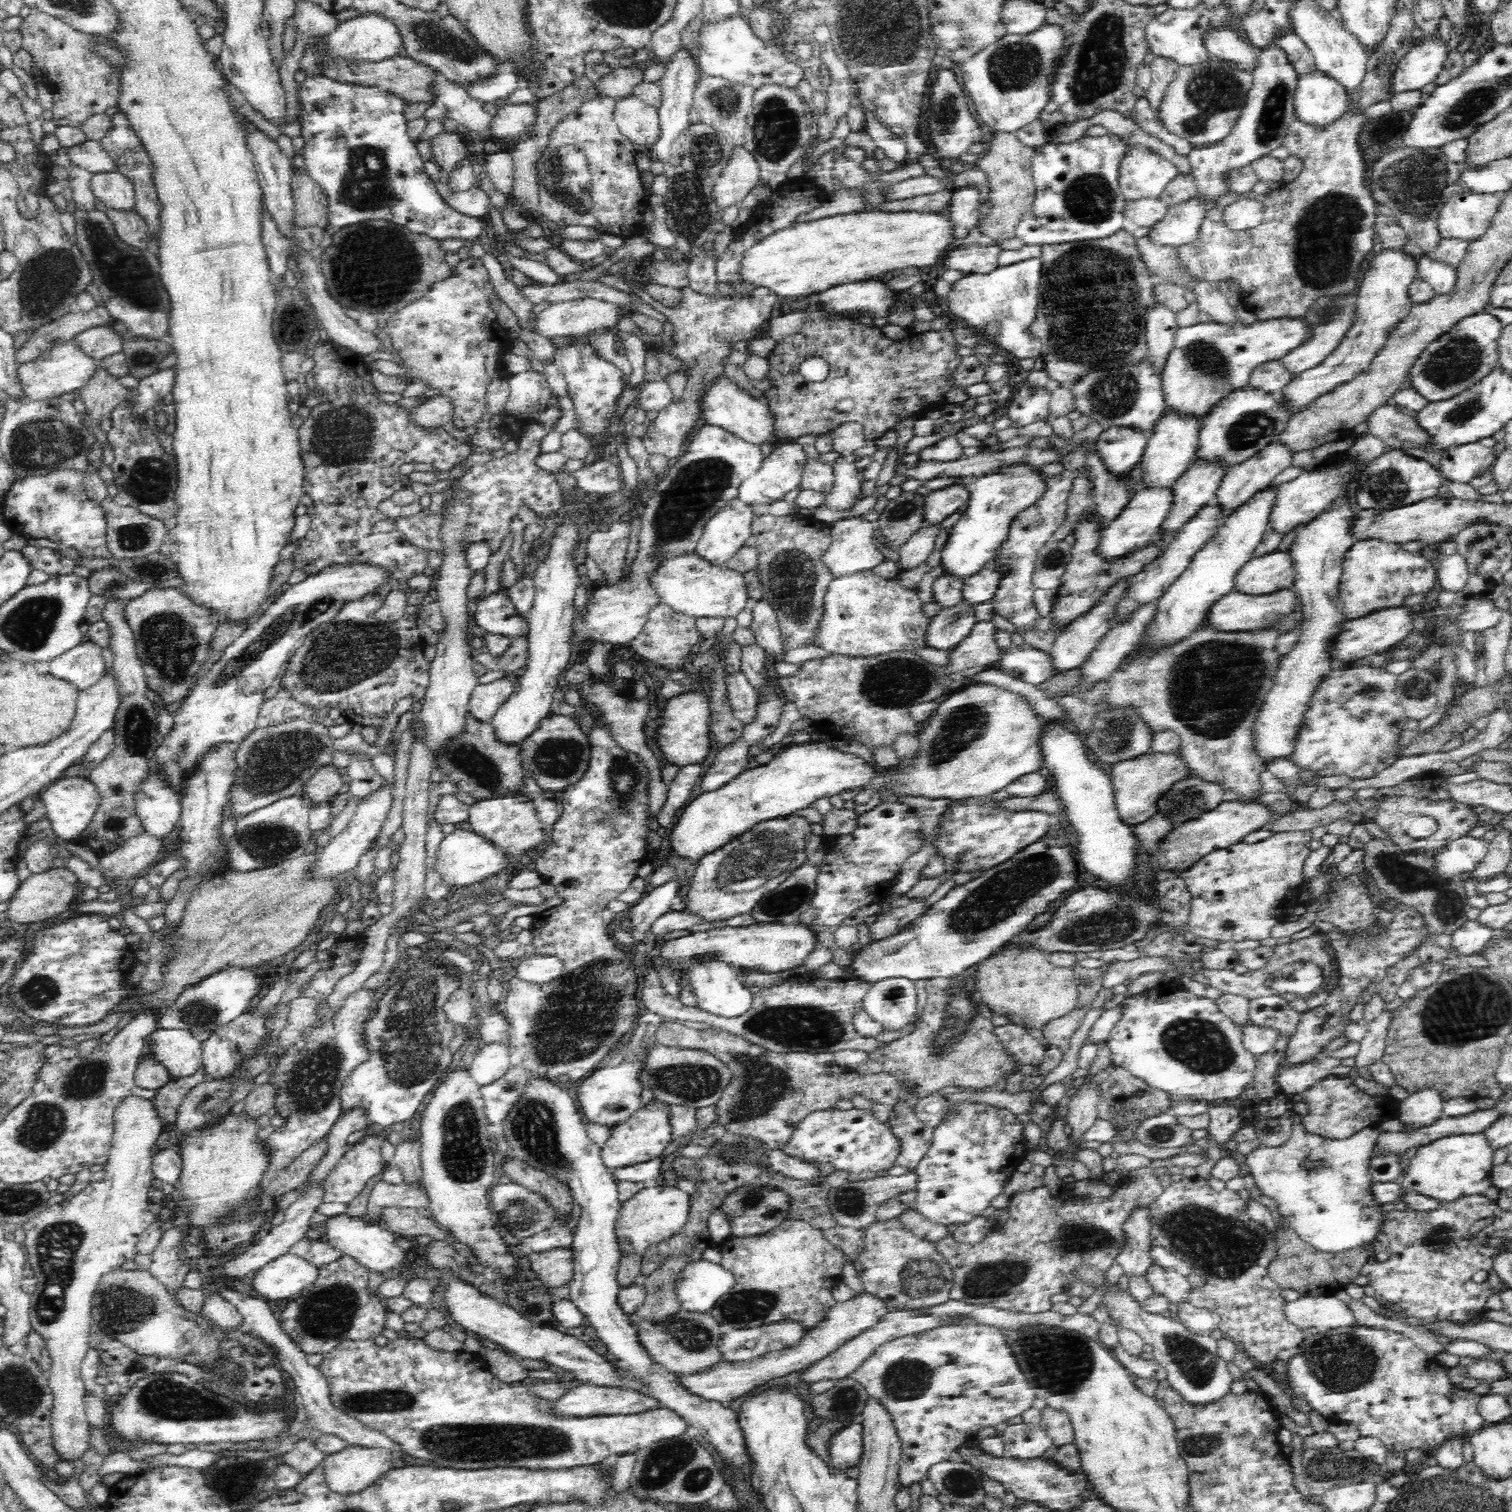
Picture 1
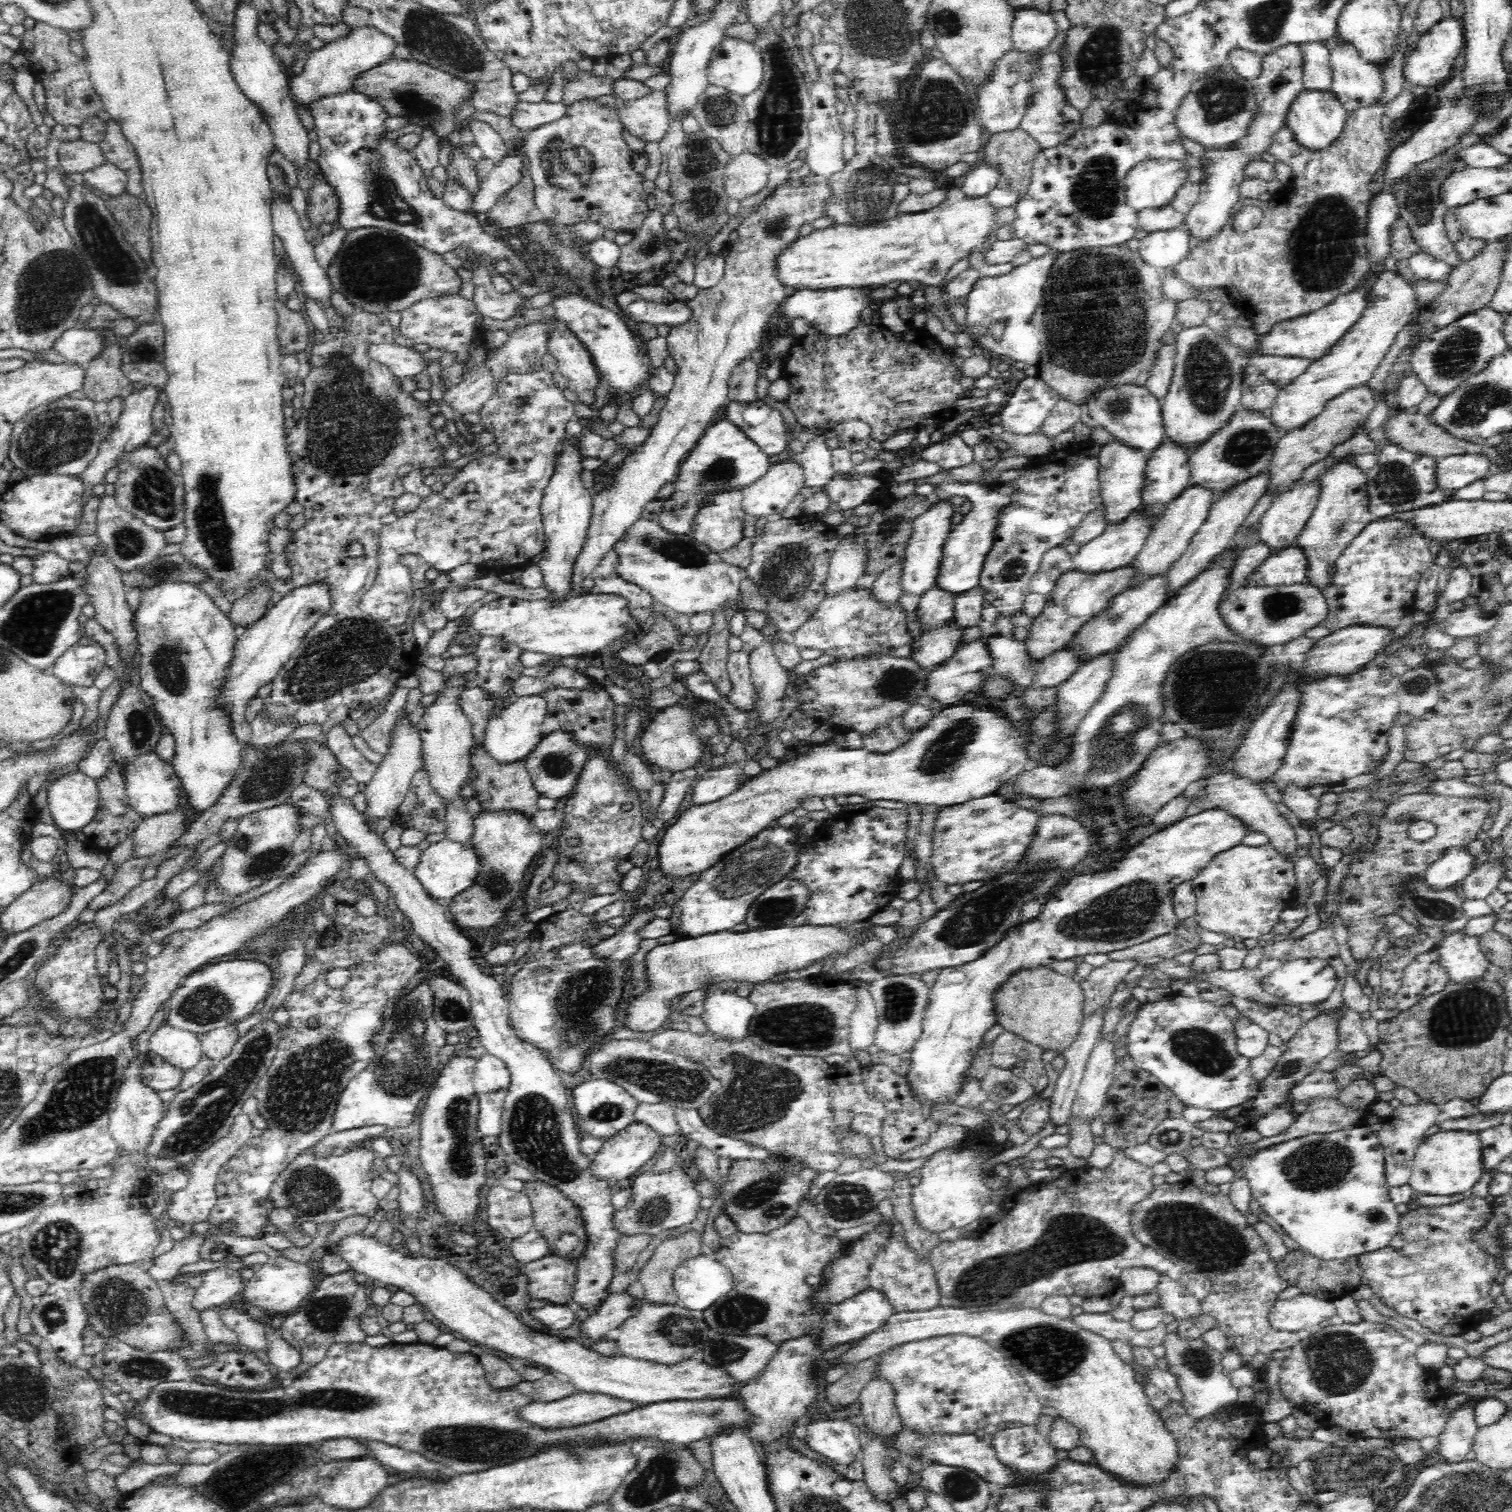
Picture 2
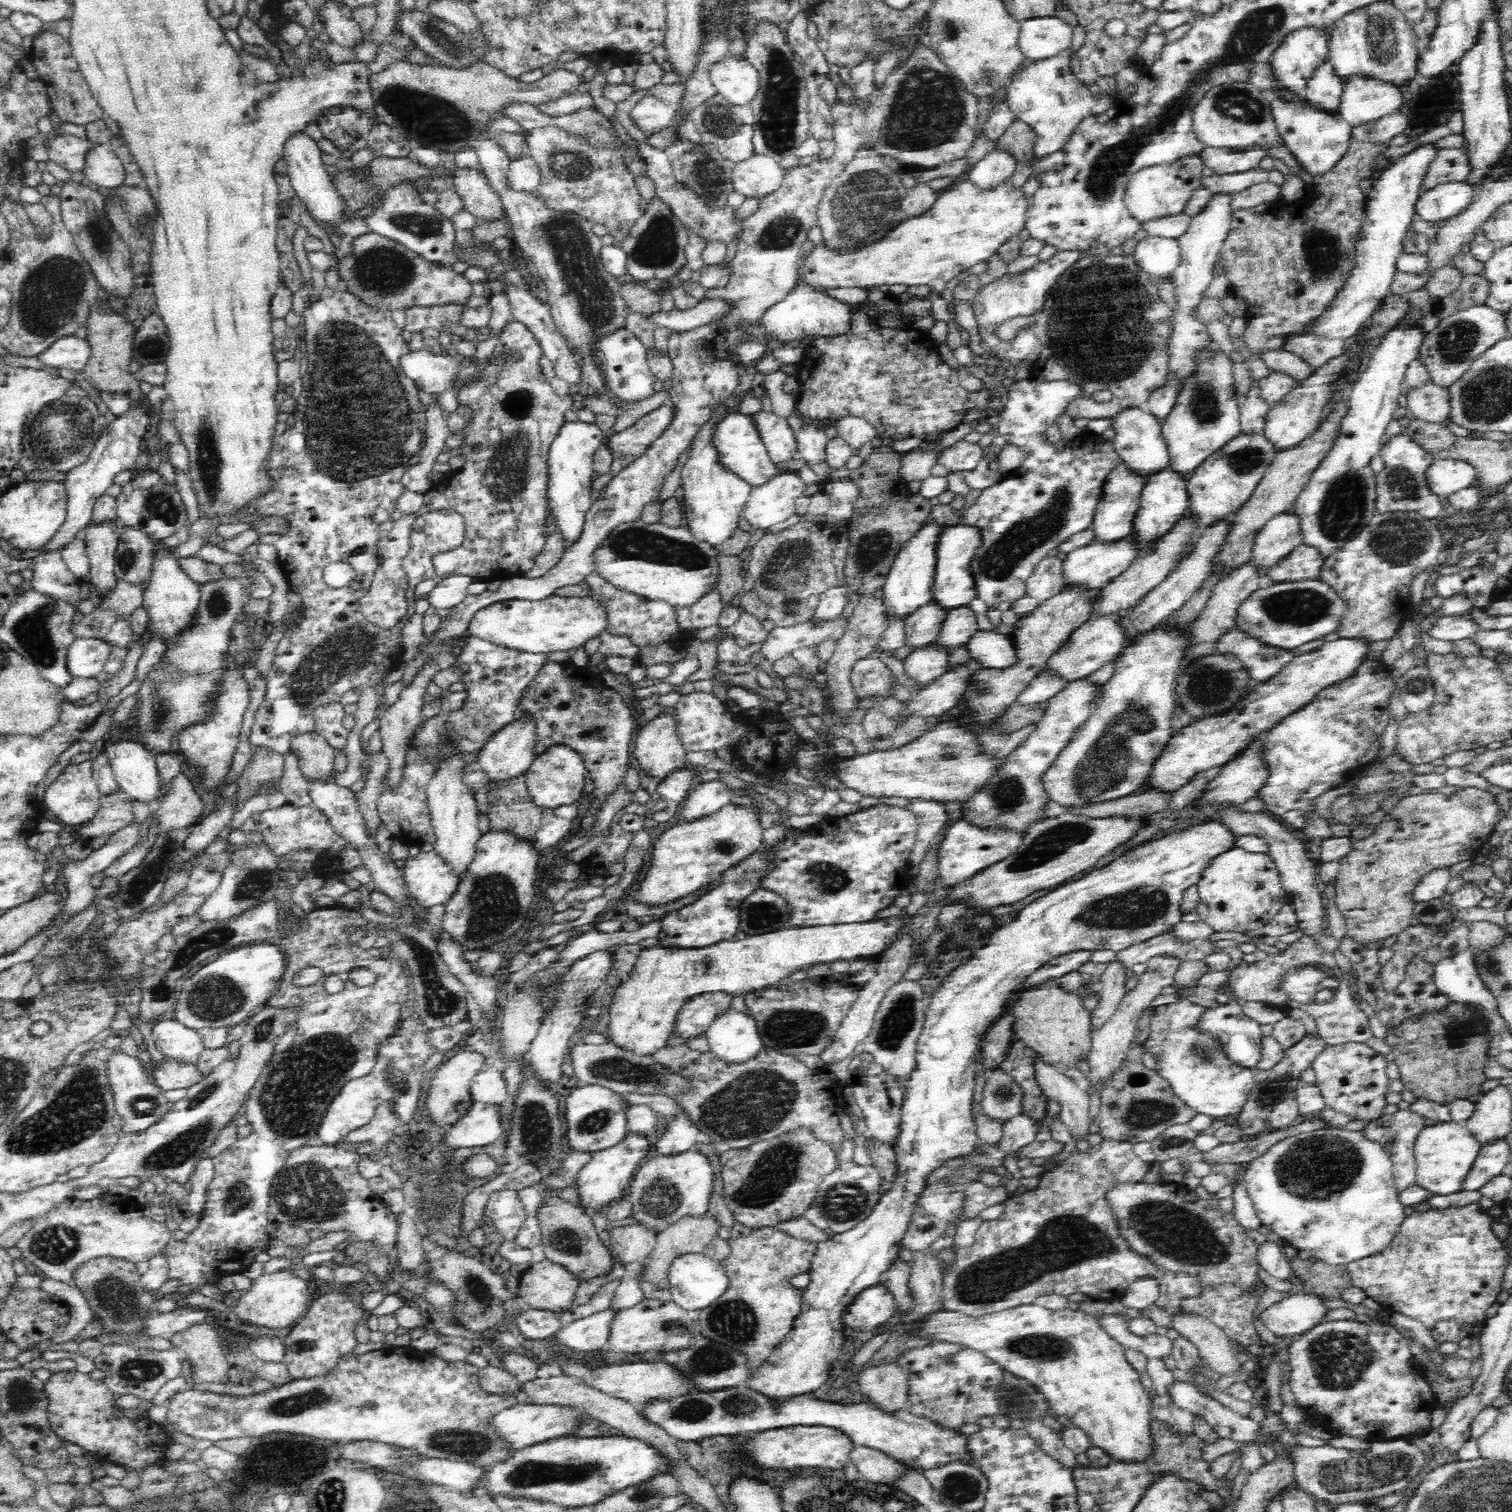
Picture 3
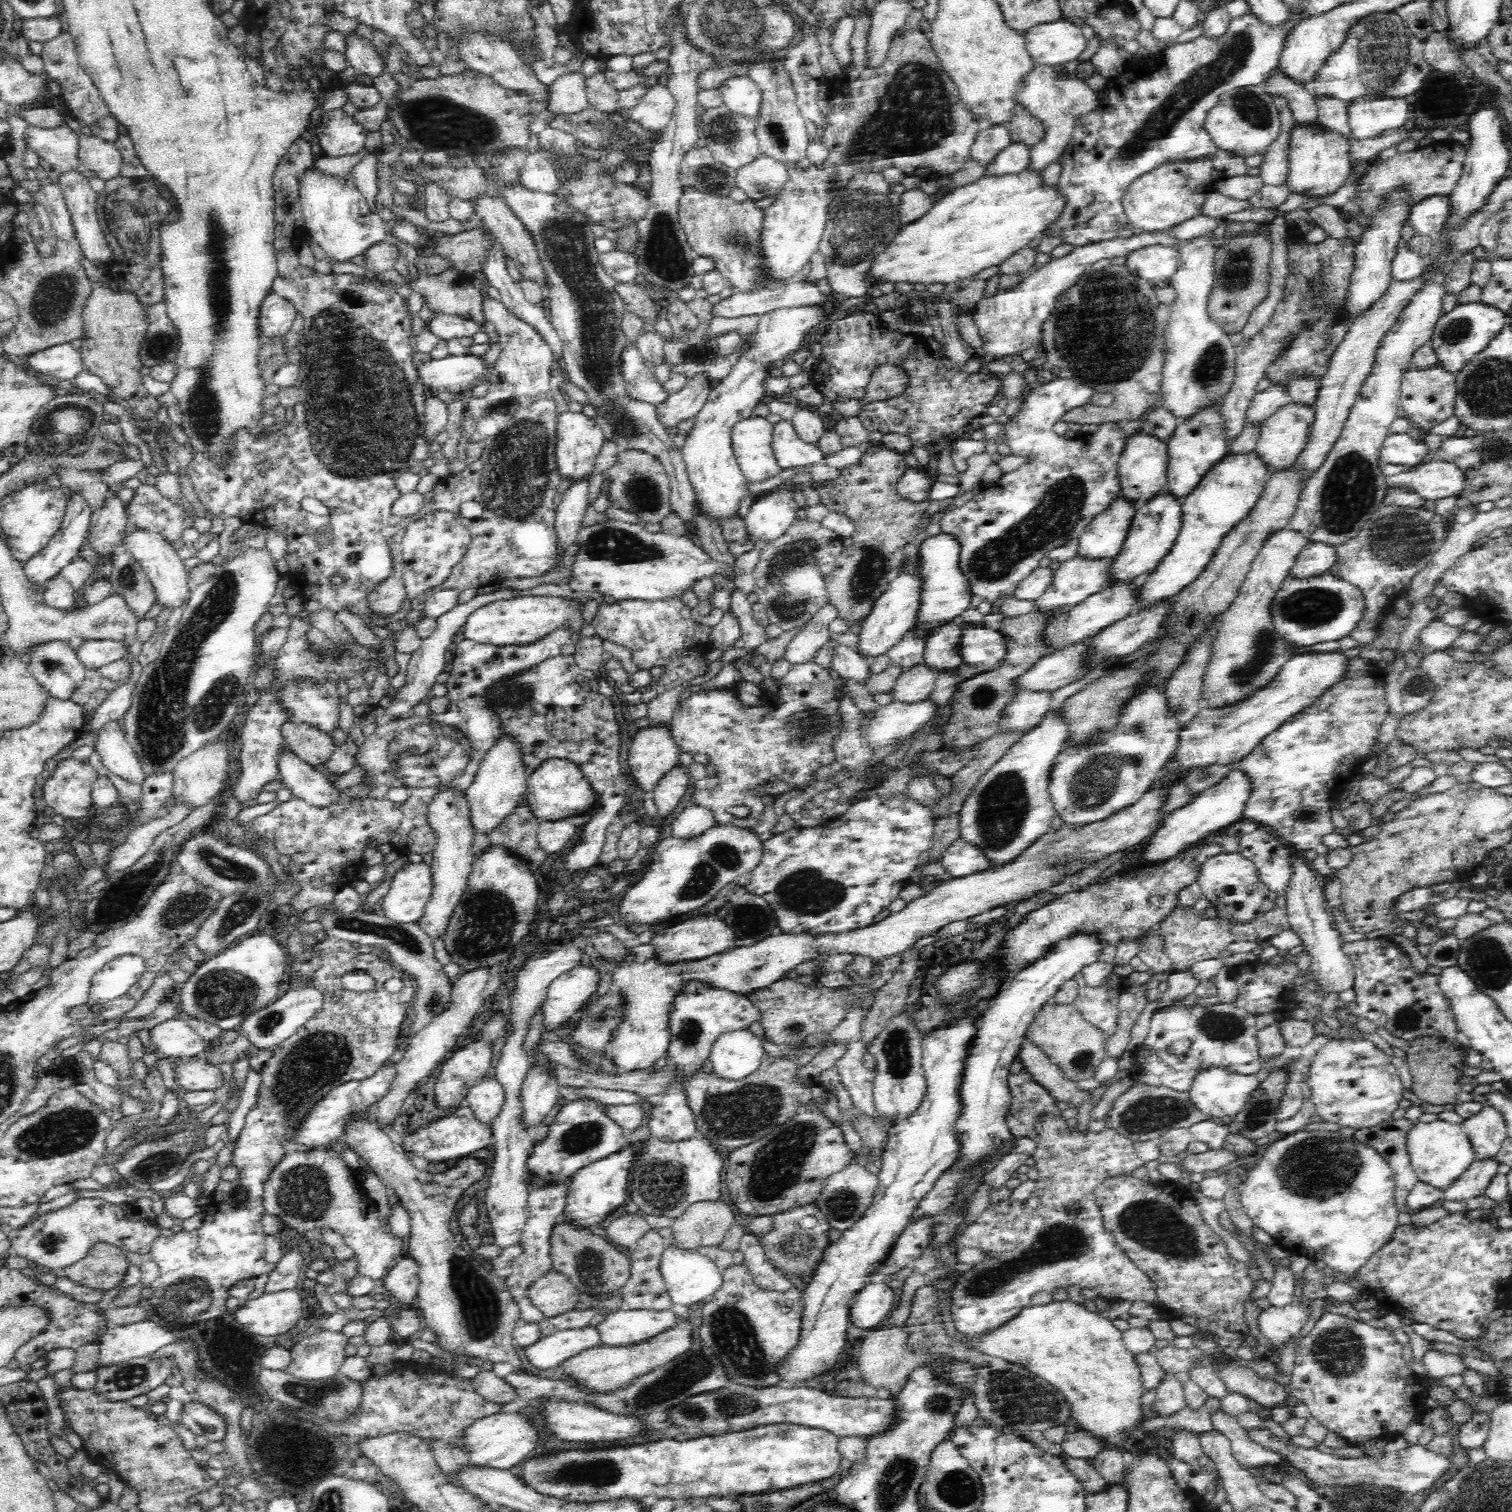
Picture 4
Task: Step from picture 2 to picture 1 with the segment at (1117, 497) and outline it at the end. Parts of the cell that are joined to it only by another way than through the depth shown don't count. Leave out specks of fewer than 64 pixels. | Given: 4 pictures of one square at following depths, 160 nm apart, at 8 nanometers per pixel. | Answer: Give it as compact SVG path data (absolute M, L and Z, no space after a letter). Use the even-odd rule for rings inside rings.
M1105 428L1095 448L1104 468L1121 482L1128 482L1136 464L1141 464L1148 438L1131 428Z

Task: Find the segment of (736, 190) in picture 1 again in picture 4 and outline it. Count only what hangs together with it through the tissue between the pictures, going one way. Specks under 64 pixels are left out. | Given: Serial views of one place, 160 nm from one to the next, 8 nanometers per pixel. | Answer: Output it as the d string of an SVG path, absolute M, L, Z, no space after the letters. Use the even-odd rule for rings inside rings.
M760 154L754 162L737 170L735 186L744 190L751 199L762 200L782 191L790 170L784 163Z

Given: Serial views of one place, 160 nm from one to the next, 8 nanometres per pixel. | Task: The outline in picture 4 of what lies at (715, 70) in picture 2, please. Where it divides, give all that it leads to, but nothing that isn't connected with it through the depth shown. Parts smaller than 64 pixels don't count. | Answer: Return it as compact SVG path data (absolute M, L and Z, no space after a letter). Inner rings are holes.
M740 76L739 78L732 78L728 80L719 89L723 95L723 106L726 106L733 114L745 117L752 121L757 120L761 114L761 107L763 102L763 95L758 84L754 83L748 76Z

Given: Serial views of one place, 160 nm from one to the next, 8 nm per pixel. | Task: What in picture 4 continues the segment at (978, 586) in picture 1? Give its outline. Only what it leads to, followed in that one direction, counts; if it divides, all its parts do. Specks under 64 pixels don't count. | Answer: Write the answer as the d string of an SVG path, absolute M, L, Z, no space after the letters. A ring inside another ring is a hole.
M948 623L925 640L923 665L934 672L948 672L963 663L960 656L960 636L964 624Z

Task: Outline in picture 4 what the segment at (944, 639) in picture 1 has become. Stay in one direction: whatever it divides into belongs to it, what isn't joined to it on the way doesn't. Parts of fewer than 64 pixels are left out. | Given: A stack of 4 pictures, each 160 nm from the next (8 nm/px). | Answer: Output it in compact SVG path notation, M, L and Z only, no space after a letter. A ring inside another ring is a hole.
M923 664L902 672L889 693L892 703L916 705L930 699L935 689L934 683L938 672L928 670Z

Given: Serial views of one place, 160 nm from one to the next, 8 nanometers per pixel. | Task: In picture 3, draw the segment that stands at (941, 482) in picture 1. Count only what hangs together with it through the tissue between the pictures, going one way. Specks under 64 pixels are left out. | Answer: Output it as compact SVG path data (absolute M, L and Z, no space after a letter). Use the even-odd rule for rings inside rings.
M942 526L935 544L936 572L932 586L932 602L941 610L948 612L969 607L970 602L977 598L975 581L969 567L980 541L980 533L973 526Z

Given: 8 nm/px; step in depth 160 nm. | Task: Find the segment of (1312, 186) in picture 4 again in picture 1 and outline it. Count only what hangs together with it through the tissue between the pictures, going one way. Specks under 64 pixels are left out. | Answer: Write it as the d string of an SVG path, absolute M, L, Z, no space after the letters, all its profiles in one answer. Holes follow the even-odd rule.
M1319 70L1300 78L1293 102L1296 121L1316 130L1332 127L1349 108L1344 88Z

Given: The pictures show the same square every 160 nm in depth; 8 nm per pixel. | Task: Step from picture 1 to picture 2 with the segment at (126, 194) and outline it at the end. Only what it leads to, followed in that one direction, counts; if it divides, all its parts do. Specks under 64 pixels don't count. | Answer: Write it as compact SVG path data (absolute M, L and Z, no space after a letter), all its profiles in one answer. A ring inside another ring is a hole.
M107 161L96 168L86 170L83 177L88 186L111 197L126 191L127 174L118 166Z

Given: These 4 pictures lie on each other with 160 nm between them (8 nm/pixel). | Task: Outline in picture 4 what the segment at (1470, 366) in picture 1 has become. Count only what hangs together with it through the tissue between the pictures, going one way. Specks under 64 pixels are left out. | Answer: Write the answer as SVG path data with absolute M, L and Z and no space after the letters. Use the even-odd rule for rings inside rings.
M1482 301L1457 303L1450 312L1440 317L1431 336L1432 344L1435 346L1434 351L1436 351L1439 361L1438 366L1458 373L1473 356L1488 346L1488 343L1507 322L1508 316L1488 303Z

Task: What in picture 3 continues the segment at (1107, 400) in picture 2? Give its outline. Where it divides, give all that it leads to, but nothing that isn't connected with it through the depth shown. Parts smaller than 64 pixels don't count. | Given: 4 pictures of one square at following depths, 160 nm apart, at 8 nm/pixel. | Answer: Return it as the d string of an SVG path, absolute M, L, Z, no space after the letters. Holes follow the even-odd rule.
M1136 408L1122 410L1120 414L1111 419L1114 430L1112 444L1114 450L1120 455L1123 465L1145 481L1155 474L1169 468L1170 455L1163 437L1162 425L1146 409Z

